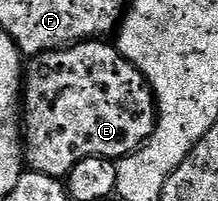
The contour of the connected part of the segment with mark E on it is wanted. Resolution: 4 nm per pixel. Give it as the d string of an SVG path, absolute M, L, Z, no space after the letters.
M83 41L71 43L69 47L57 47L54 51L45 51L29 60L24 71L24 163L29 170L39 171L54 179L62 179L80 161L88 157L104 157L115 161L123 159L133 151L138 150L152 137L154 128L158 125L158 109L154 102L154 93L146 84L146 78L141 75L131 63L118 52L117 46L106 44L106 41Z

